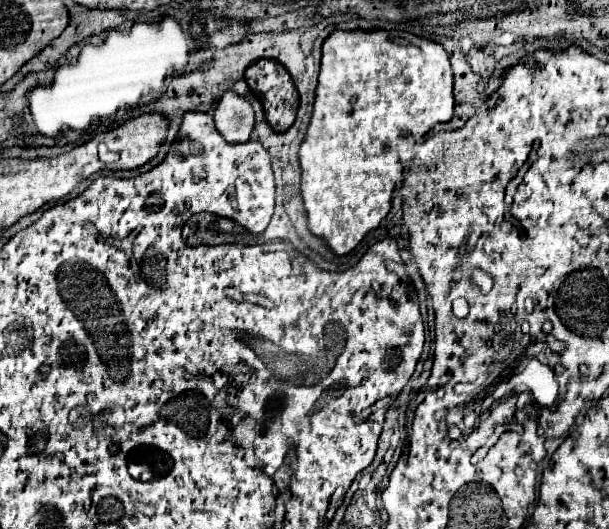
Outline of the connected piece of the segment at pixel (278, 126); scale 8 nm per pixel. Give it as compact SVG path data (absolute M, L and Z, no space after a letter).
M263 58L245 70L245 82L263 104L273 132L285 132L299 108L299 94L289 72L277 60Z

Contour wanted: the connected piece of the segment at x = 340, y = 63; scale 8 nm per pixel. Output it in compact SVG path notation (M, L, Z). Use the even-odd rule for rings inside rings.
M337 30L333 32L325 42L323 42L323 56L321 56L321 72L319 72L319 80L317 80L317 88L315 88L315 104L313 104L313 114L311 114L311 122L307 128L307 134L299 146L299 164L301 164L301 196L305 202L305 210L307 210L307 228L313 236L321 238L335 256L345 256L349 254L371 230L379 228L381 220L387 216L387 212L391 210L391 196L393 190L397 186L397 182L401 182L403 176L403 168L405 164L415 156L415 148L417 144L423 142L425 134L435 126L435 124L443 124L453 120L453 72L451 72L451 64L449 64L449 56L443 50L441 44L425 40L425 38L417 38L411 36L407 44L397 44L393 40L389 40L389 34L385 30L375 30L375 32L363 32L363 30L355 30L355 32L343 32Z

